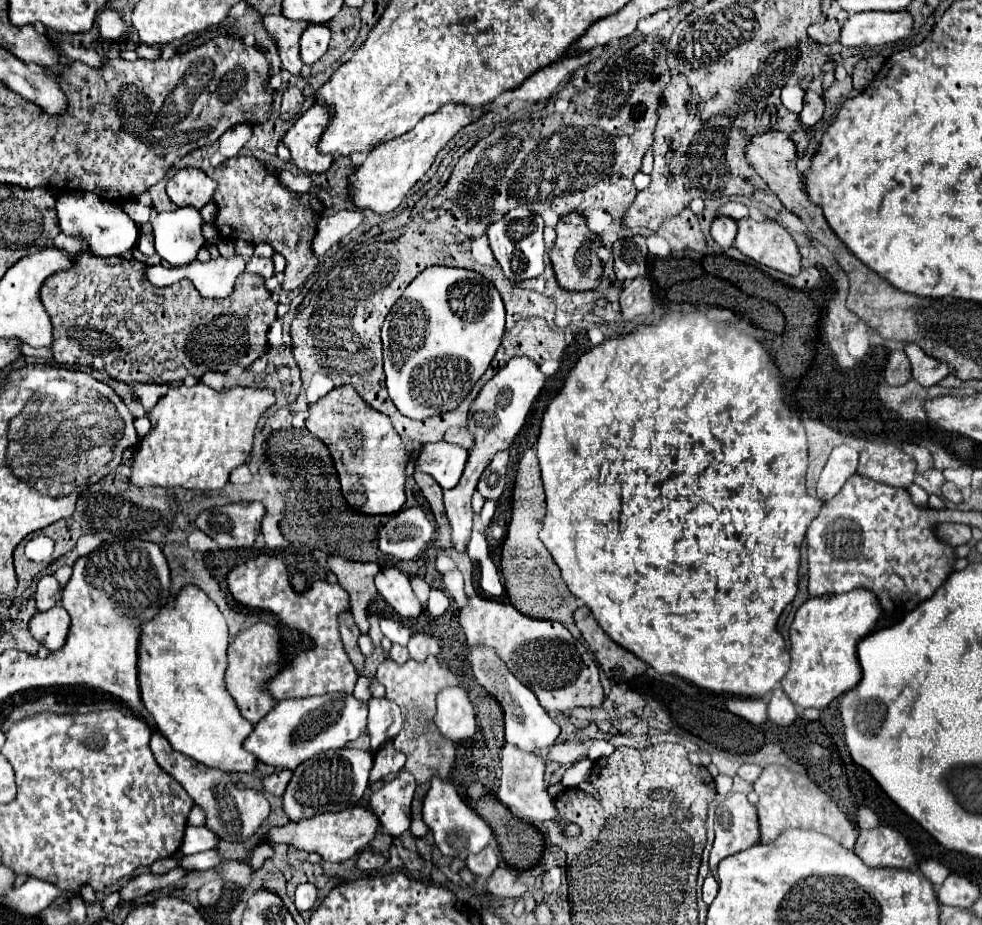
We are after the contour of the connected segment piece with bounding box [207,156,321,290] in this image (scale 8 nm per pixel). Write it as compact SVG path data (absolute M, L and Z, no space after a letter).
M235 156L225 160L217 168L209 168L207 174L217 182L213 200L217 204L215 228L227 240L247 242L269 242L275 252L287 260L283 288L299 288L309 274L317 268L317 256L313 254L311 242L317 230L319 210L311 208L311 200L321 200L315 190L295 194L287 190L281 180L267 170L263 162L253 156Z

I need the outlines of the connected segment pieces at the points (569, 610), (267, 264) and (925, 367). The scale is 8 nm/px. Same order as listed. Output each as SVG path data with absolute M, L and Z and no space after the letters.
M525 450L517 476L513 486L513 512L509 530L503 542L501 552L501 574L505 578L505 590L511 600L511 604L525 616L537 618L537 620L557 620L561 622L575 638L581 638L575 622L573 612L577 610L575 596L567 590L559 568L555 566L551 554L547 554L547 548L539 540L539 526L543 526L543 514L545 504L535 504L535 492L537 492L537 456L533 450Z
M253 256L249 262L247 262L247 272L255 272L263 278L271 278L273 276L273 260L271 258L259 258L259 256Z
M907 342L903 350L911 362L911 374L921 386L925 386L925 388L935 386L949 374L947 364L935 362L933 358L927 358L927 354L923 354L923 350L919 350L919 346Z

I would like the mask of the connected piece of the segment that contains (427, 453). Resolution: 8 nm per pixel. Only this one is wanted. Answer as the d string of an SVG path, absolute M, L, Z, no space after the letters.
M445 440L435 444L425 444L421 448L415 470L433 476L443 490L449 490L457 486L463 474L467 456L469 452L459 444L449 444Z

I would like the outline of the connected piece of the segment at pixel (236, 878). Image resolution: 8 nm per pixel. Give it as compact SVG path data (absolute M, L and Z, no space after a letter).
M225 862L221 866L221 874L227 882L247 882L249 880L249 866L241 864L241 862Z

